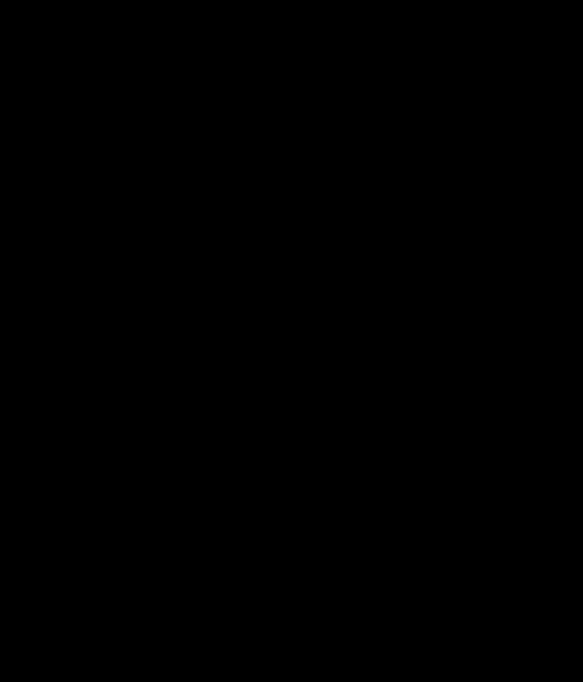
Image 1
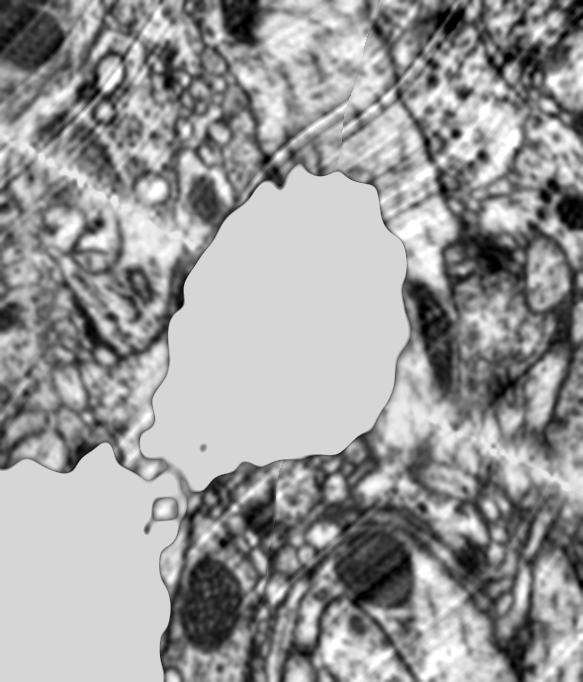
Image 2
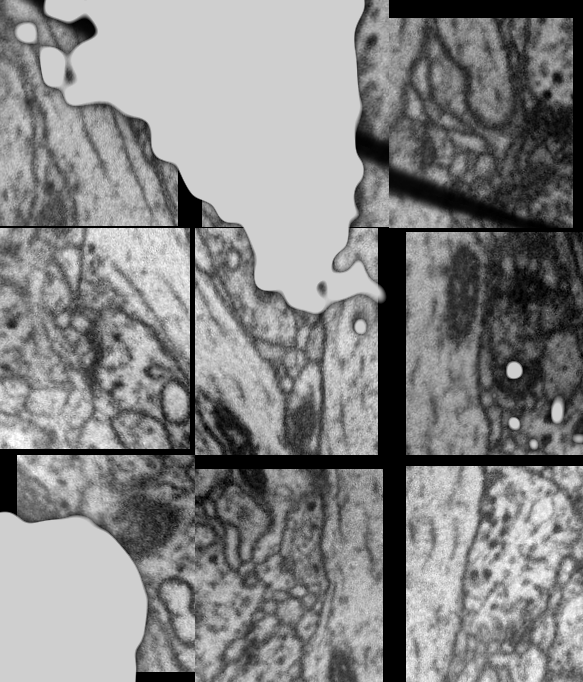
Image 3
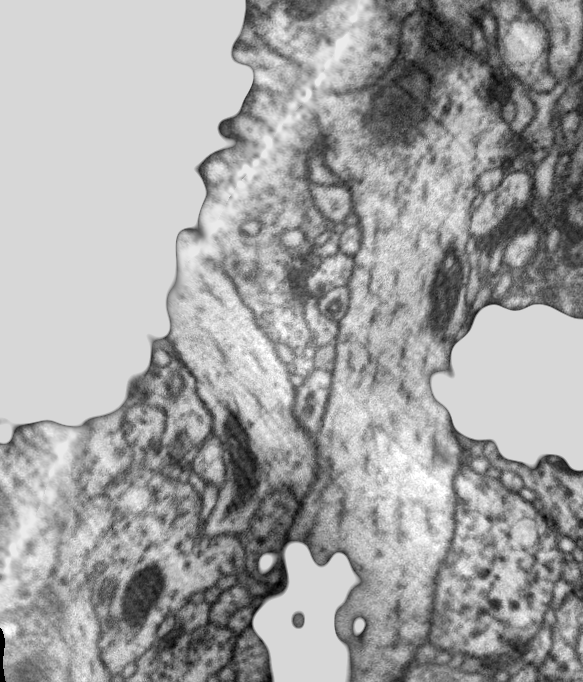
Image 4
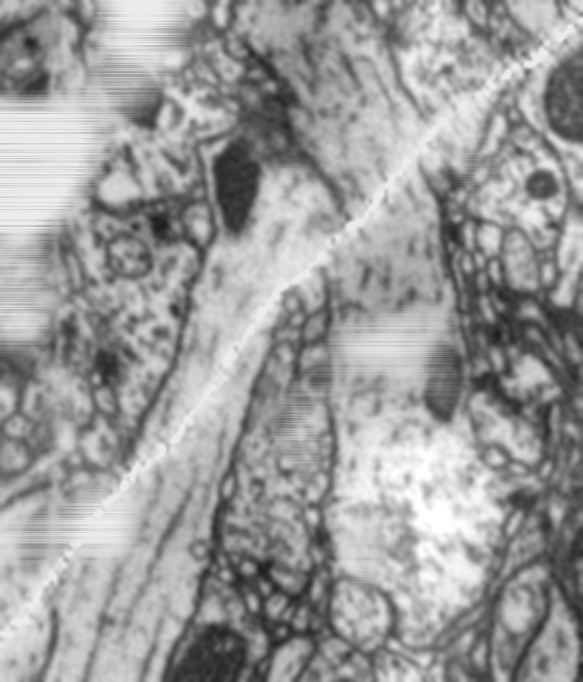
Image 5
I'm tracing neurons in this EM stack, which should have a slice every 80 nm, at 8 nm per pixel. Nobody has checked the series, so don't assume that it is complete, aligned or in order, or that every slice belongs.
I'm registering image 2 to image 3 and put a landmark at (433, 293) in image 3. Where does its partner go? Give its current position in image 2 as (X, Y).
(418, 363)

